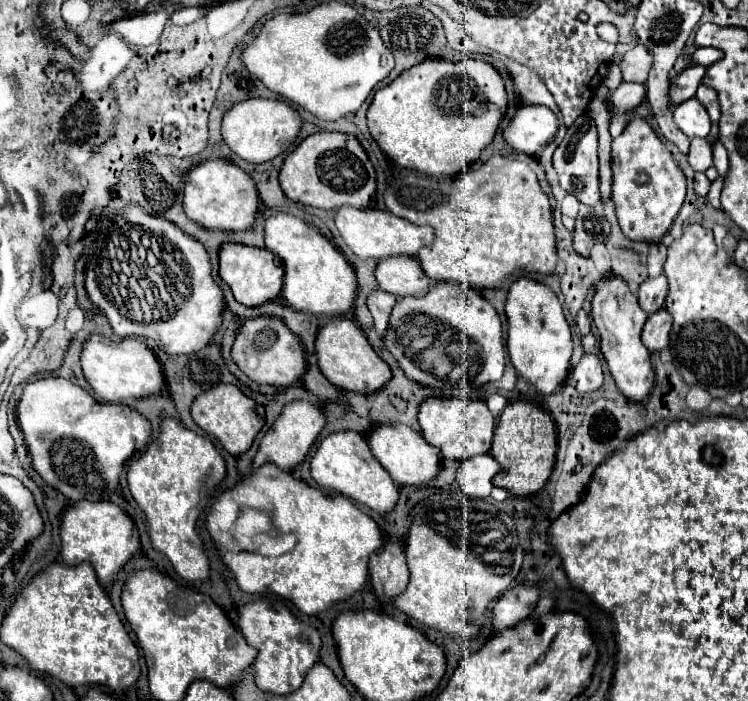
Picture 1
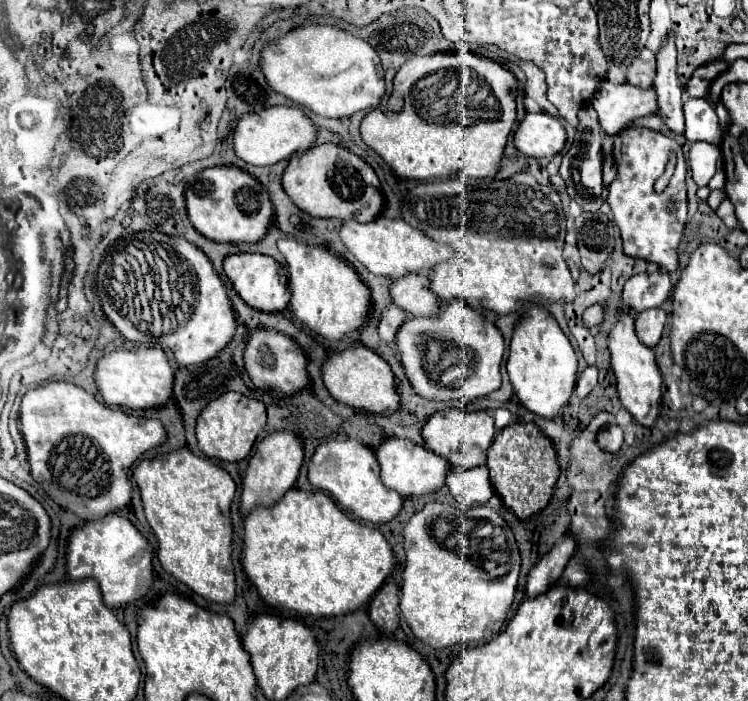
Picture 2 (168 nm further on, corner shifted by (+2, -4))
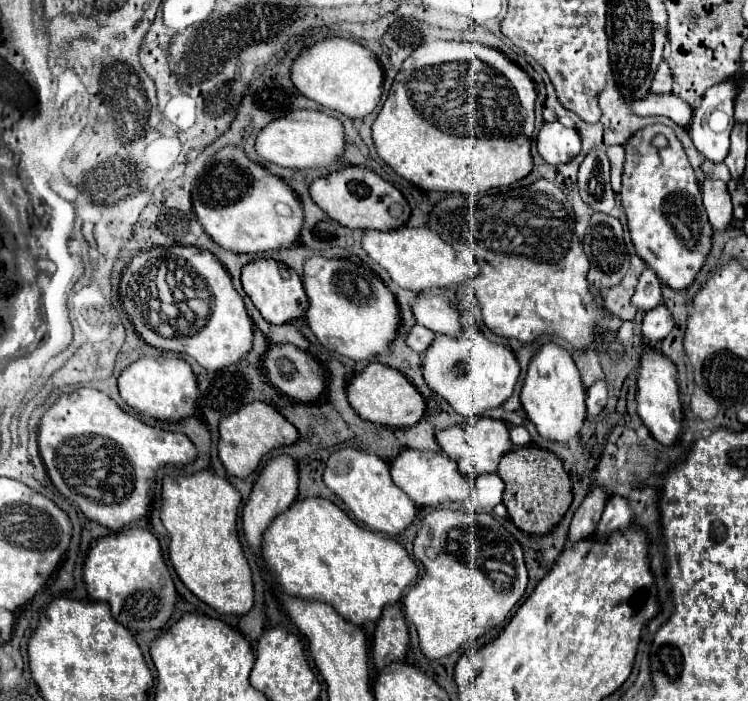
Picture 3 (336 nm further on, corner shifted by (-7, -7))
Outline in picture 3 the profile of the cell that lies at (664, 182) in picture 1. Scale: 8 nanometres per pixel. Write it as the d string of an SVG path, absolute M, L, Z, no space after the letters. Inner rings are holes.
M647 125L629 139L625 145L623 187L619 195L637 255L667 287L675 291L689 289L711 251L713 227L707 221L699 181L689 165L683 145L667 125ZM657 133L667 137L667 147L657 149L651 145L651 139Z

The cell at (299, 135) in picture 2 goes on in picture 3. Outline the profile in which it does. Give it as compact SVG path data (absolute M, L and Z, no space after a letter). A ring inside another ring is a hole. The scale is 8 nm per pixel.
M293 111L275 123L269 123L257 137L257 153L281 167L317 169L339 161L345 151L343 123L323 111Z

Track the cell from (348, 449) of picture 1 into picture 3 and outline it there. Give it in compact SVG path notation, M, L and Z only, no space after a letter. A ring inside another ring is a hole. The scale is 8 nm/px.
M357 449L335 451L325 467L323 481L349 507L349 511L371 531L395 537L403 533L417 515L417 505L393 483L389 465L375 453Z

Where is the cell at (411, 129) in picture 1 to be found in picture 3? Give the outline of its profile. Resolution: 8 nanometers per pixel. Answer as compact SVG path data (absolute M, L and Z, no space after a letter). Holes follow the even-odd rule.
M439 39L423 43L403 61L389 97L373 123L373 141L379 157L417 187L439 193L475 195L493 187L511 185L531 173L535 97L531 77L493 47L477 41Z

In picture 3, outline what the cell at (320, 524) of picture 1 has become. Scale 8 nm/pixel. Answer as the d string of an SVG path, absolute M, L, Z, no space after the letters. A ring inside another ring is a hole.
M321 497L295 501L289 511L273 519L265 531L263 557L287 595L329 603L353 625L377 621L387 605L401 601L405 587L419 573L397 541L361 529L335 503Z

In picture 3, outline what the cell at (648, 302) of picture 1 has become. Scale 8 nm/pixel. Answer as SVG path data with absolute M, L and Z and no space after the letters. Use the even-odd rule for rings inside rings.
M643 269L643 273L639 275L639 283L635 287L635 295L633 295L633 305L641 311L649 311L657 305L661 305L661 281L655 275L653 269Z

